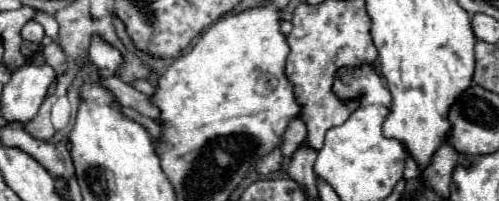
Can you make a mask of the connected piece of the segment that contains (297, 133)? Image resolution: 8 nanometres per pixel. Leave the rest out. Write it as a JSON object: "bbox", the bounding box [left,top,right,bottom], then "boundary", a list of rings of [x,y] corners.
{"bbox":[282,119,307,162],"boundary":[[[293,119],[284,134],[284,142],[282,142],[282,154],[284,160],[288,162],[290,156],[296,152],[296,148],[300,146],[300,142],[306,138],[307,129],[306,125],[300,119]]]}

